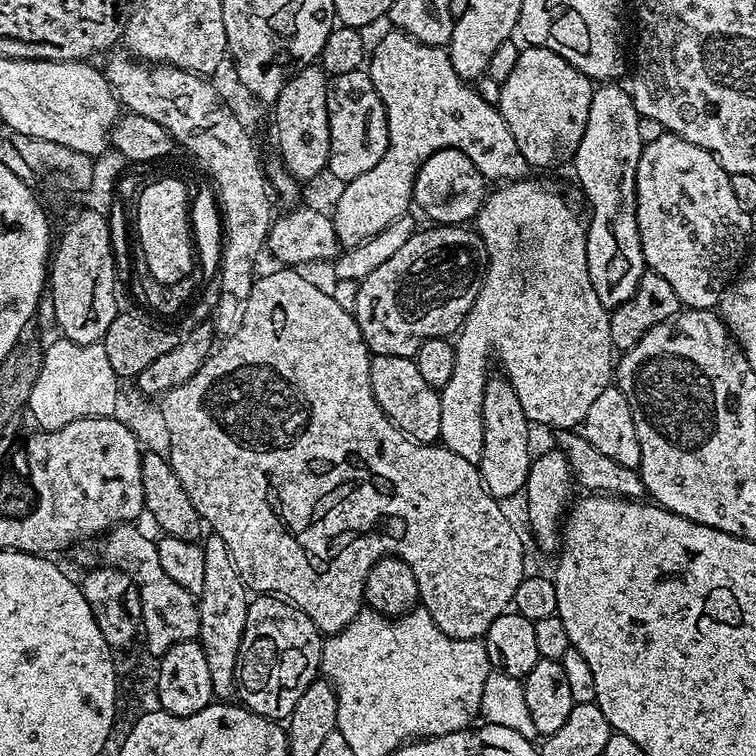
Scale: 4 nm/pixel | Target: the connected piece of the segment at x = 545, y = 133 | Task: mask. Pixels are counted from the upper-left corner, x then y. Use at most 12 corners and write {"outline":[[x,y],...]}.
{"outline":[[525,47],[499,109],[533,169],[571,161],[594,84]]}

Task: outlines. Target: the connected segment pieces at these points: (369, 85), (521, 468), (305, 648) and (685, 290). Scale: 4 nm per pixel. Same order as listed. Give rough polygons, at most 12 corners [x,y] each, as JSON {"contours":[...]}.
{"contours":[[[367,71],[328,89],[329,173],[347,182],[388,145]],[[503,375],[487,377],[478,465],[507,502],[525,491],[528,415]],[[276,594],[248,605],[238,700],[287,721],[322,634]],[[645,143],[644,263],[712,310],[749,255],[753,213],[714,154]]]}

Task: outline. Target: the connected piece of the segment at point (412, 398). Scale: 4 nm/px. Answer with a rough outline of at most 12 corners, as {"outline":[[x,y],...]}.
{"outline":[[372,356],[370,386],[395,428],[440,440],[440,394],[407,356]]}

